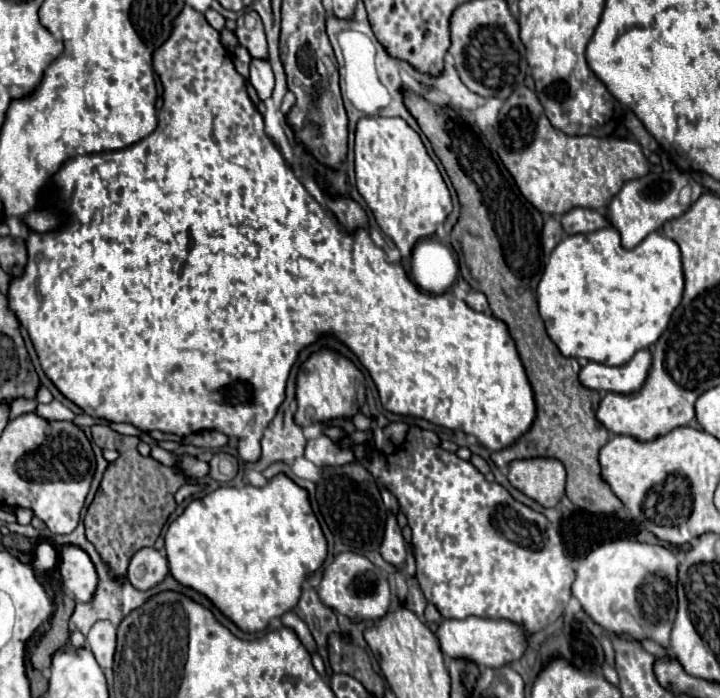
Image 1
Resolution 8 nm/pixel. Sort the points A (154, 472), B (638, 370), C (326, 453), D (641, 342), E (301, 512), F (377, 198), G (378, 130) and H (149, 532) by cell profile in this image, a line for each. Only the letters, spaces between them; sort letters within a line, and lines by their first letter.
A H
B
C
D
E
F G

